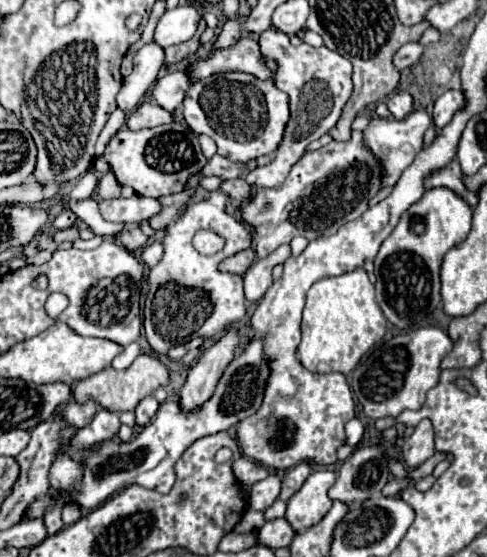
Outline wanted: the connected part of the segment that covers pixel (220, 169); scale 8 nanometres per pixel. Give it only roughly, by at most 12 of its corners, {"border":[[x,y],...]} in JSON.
{"border":[[215,155],[203,175],[221,179],[243,177],[241,163]]}

